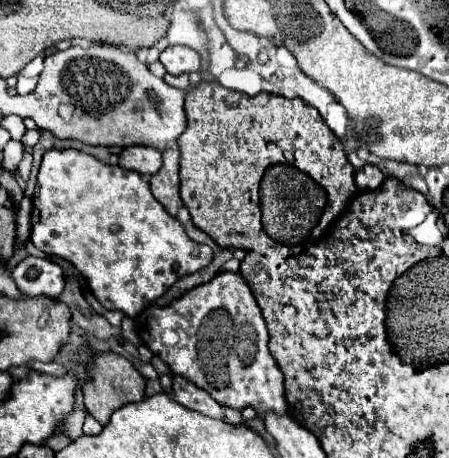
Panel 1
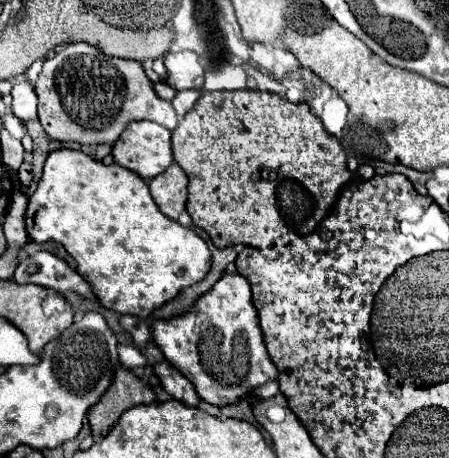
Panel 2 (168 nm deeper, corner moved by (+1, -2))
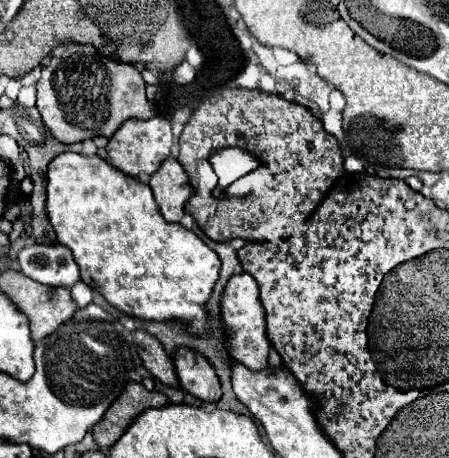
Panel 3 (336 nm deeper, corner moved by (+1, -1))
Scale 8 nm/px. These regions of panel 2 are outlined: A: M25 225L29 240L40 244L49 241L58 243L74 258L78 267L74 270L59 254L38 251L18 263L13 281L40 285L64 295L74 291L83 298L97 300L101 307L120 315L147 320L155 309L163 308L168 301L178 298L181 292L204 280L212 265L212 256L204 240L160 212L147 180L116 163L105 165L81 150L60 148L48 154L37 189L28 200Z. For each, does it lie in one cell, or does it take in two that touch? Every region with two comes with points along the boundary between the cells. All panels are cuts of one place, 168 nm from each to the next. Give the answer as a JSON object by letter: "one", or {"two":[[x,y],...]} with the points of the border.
{"A":{"two":[[77,270],[76,272],[89,285],[94,298]]}}

